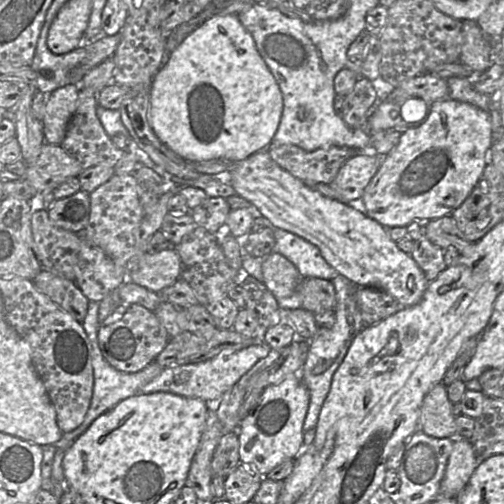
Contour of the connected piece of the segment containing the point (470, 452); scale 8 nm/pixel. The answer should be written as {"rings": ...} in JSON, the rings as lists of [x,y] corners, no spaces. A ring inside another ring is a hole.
{"rings":[[[455,437],[445,474],[440,483],[439,497],[455,499],[469,482],[478,462],[479,459],[470,440]]]}

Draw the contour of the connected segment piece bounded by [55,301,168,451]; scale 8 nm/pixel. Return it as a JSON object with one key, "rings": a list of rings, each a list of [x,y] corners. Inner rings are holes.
{"rings":[[[90,301],[88,305],[87,315],[84,321],[82,322],[82,326],[88,336],[92,348],[92,366],[94,372],[93,395],[89,409],[86,413],[86,416],[82,424],[71,432],[63,433],[61,439],[57,443],[55,443],[56,448],[60,448],[65,451],[73,444],[73,442],[79,436],[81,436],[88,429],[88,427],[93,423],[93,421],[96,420],[100,415],[113,408],[120,401],[139,394],[142,387],[144,387],[146,384],[148,384],[157,376],[159,376],[164,368],[168,368],[161,367],[159,364],[155,362],[152,362],[147,367],[136,373],[121,372],[112,367],[105,360],[99,347],[98,332],[100,322],[98,320],[98,310],[99,303]]]}

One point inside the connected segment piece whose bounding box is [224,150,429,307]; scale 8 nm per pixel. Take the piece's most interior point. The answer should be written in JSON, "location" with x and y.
{"location":[358,247]}

